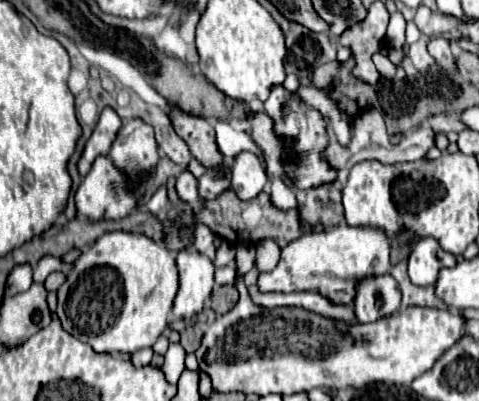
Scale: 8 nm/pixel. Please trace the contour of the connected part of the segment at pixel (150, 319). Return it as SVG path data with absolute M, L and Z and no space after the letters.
M106 232L88 250L84 250L74 262L72 272L66 282L58 288L58 308L56 314L62 328L90 344L98 354L134 354L142 348L152 348L168 322L168 312L172 310L172 300L178 290L178 268L170 250L156 244L144 234L132 232Z

